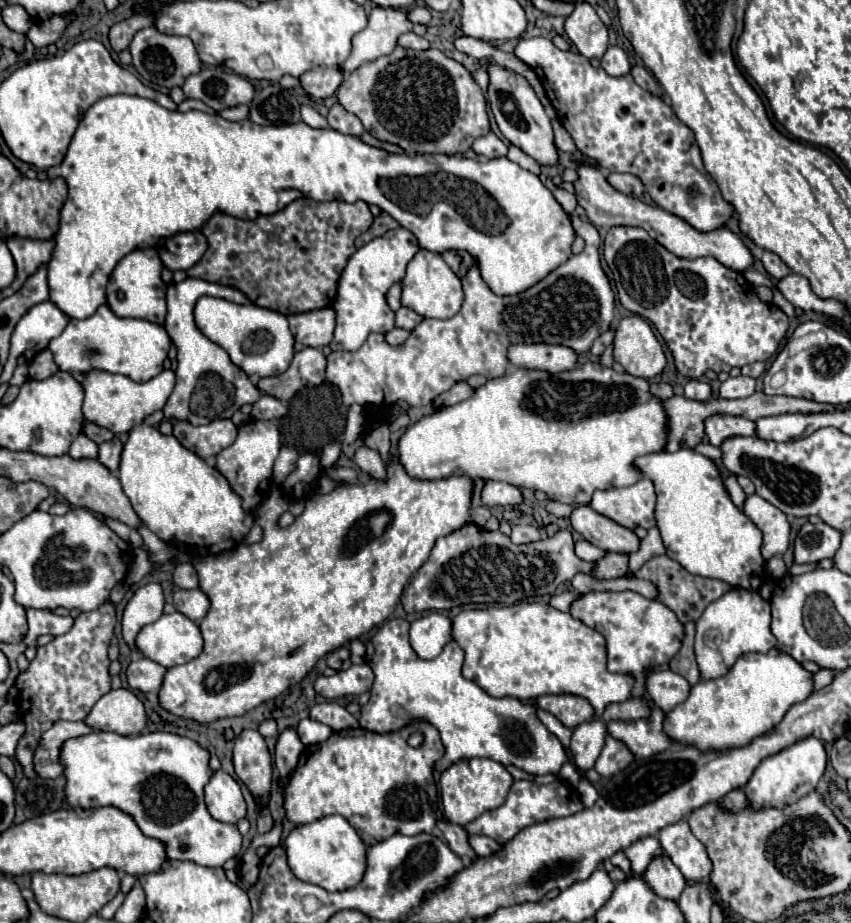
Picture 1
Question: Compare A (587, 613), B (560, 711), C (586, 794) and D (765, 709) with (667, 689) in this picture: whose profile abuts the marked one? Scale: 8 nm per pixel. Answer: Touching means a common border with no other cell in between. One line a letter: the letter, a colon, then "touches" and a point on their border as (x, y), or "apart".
A: touches (645, 679)
B: apart
C: apart
D: touches (681, 702)

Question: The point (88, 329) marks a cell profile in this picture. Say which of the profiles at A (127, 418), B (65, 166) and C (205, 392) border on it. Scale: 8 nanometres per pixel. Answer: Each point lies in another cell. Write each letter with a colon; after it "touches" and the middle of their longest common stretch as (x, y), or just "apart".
A: touches (123, 375)
B: touches (88, 315)
C: touches (167, 333)

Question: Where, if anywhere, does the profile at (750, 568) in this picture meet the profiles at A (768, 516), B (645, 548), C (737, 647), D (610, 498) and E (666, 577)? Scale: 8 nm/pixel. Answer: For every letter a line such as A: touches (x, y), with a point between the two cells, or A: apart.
A: touches (759, 529)
B: touches (661, 538)
C: touches (745, 589)
D: touches (656, 497)
E: touches (697, 574)

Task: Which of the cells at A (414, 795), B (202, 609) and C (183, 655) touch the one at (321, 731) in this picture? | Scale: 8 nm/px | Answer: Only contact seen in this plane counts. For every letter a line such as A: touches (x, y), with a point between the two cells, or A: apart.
A: touches (320, 741)
B: apart
C: apart

